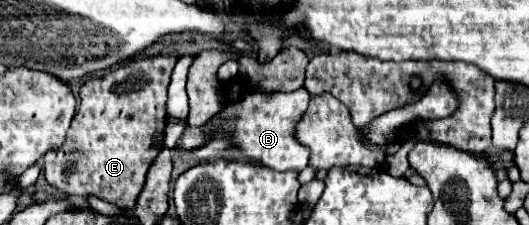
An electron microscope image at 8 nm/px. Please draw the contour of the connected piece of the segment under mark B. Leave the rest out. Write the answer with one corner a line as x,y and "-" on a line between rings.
300,88
294,92
252,92
238,102
228,102
218,116
218,126
214,130
214,140
232,140
232,148
244,154
248,160
260,162
272,170
304,170
308,166
310,152
300,146
294,138
294,126
302,112
308,108
310,94

